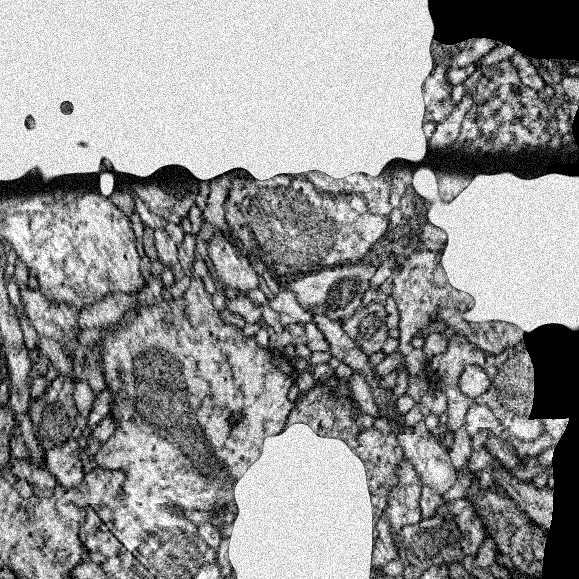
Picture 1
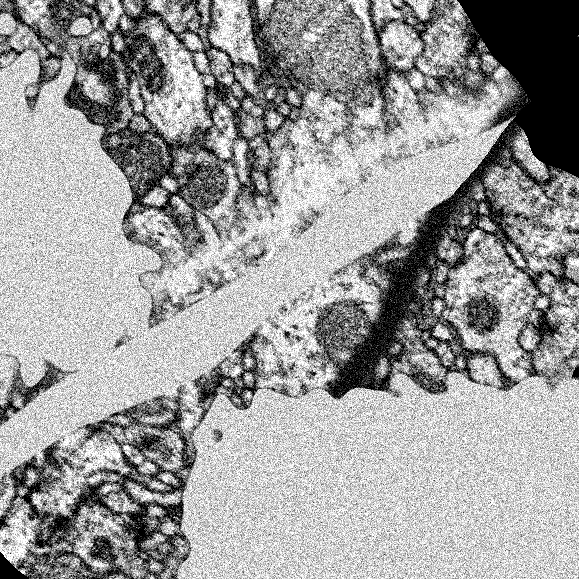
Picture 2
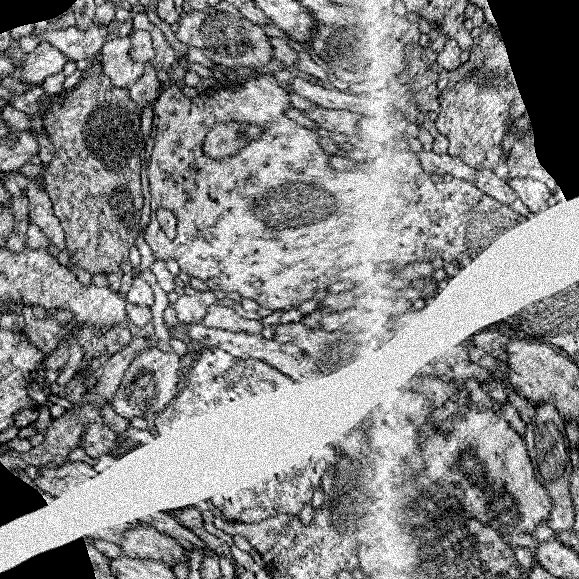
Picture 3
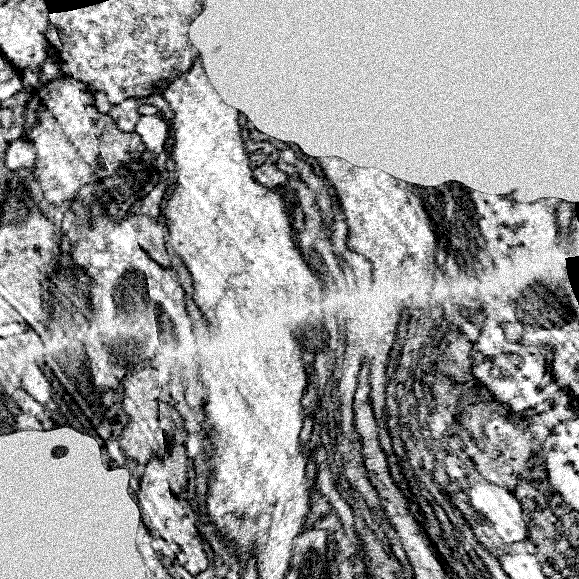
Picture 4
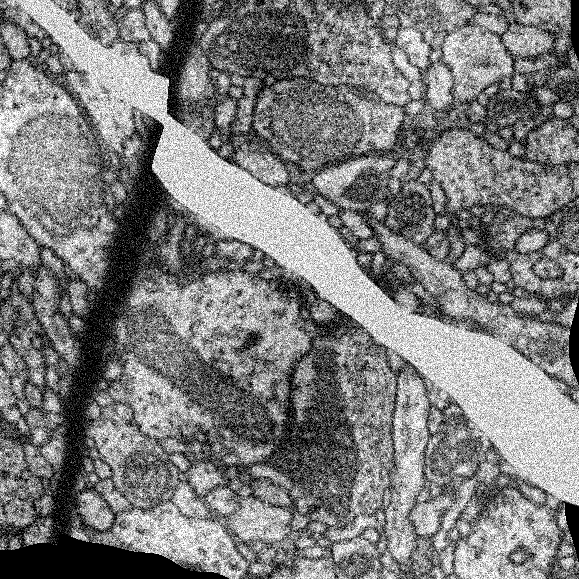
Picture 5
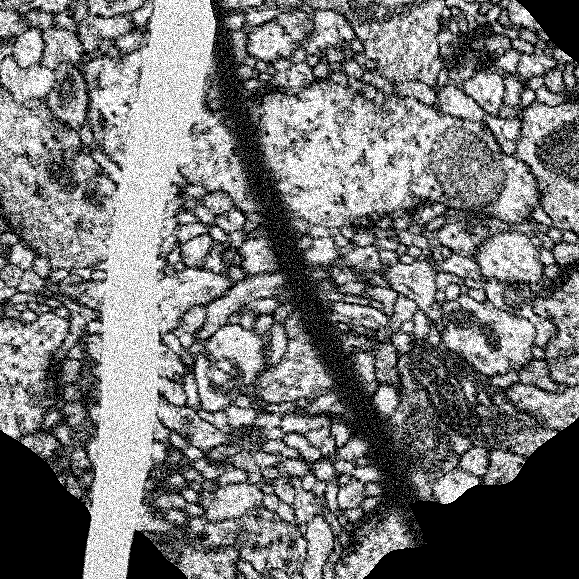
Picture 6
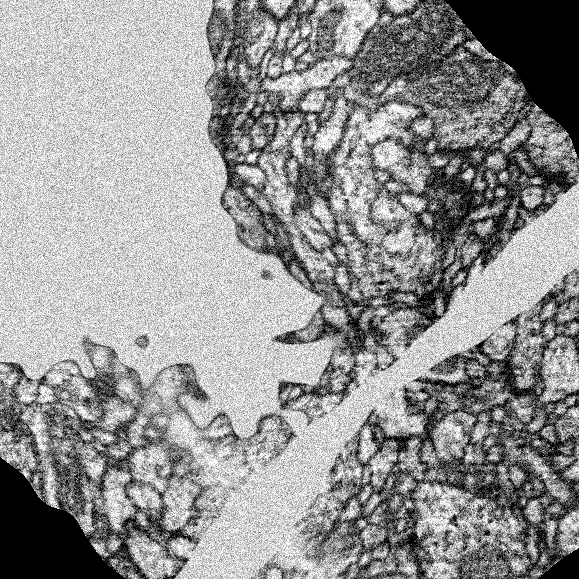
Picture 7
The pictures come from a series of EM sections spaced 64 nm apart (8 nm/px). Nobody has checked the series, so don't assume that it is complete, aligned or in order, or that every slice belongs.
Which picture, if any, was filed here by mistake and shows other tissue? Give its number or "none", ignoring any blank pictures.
4

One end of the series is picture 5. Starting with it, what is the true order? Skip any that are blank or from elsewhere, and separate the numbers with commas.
5, 1, 2, 3, 6, 7

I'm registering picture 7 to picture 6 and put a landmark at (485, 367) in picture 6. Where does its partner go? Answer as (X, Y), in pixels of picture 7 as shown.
(370, 23)

